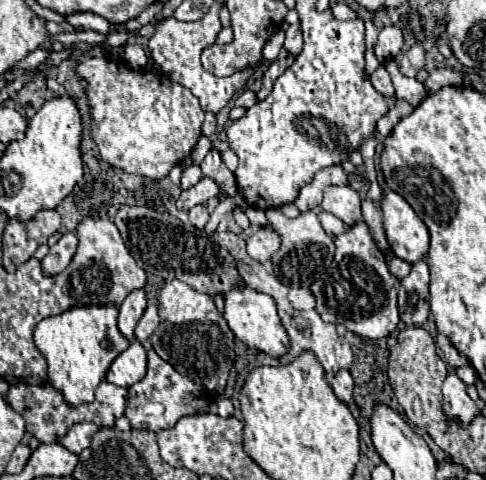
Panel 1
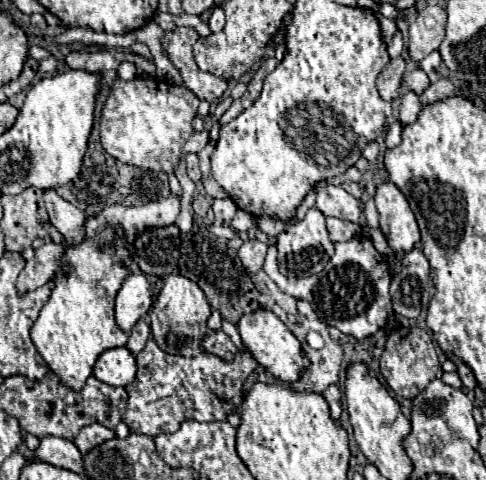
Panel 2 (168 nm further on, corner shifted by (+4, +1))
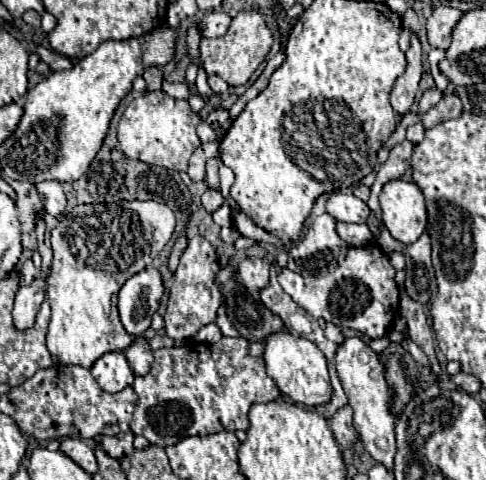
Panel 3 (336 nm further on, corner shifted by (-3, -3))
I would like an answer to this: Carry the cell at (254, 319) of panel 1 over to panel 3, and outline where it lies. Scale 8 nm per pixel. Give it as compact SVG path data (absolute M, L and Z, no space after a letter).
M287 330L277 332L275 336L269 336L265 340L265 364L267 364L267 374L275 380L283 396L299 404L305 404L309 408L327 404L331 400L333 388L327 374L327 360L311 340L295 336Z

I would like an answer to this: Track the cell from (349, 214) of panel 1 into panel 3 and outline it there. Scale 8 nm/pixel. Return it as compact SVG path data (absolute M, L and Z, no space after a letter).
M333 192L327 200L327 212L339 222L365 222L371 214L369 206L353 192Z

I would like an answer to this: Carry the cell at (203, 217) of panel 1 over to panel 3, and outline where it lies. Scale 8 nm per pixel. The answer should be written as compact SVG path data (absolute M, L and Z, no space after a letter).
M207 188L201 196L201 204L207 212L215 212L219 206L225 204L225 198L221 194L221 190L213 190L213 188Z

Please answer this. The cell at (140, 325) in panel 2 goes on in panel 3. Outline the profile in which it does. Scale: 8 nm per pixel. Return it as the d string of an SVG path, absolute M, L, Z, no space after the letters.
M137 338L125 352L125 358L135 376L145 376L153 364L153 352L147 346L145 338Z

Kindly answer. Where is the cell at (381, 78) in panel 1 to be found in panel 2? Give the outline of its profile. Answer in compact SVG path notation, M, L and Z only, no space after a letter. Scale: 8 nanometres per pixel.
M394 58L390 60L390 64L380 72L376 84L378 84L378 92L384 100L394 100L398 96L398 86L402 80L402 74L406 70L406 62L404 58Z

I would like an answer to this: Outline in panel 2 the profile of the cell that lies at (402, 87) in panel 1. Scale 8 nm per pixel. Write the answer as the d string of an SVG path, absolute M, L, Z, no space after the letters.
M408 91L400 102L400 122L402 126L414 122L418 118L418 112L422 110L422 104L413 91Z

